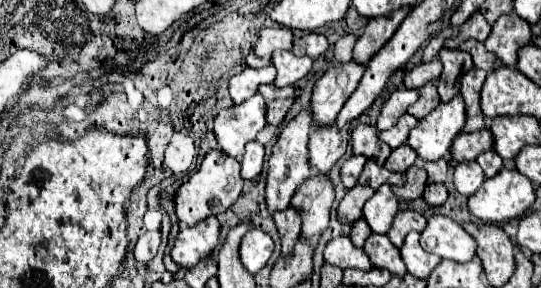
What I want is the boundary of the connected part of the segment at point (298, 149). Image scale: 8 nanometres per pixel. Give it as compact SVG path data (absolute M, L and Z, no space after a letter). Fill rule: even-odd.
M310 108L298 112L280 132L274 148L272 148L272 156L268 160L268 176L266 176L266 202L270 212L274 214L276 210L286 210L294 190L312 174L310 170L310 158L308 158L308 136L310 130L314 126L314 118Z

